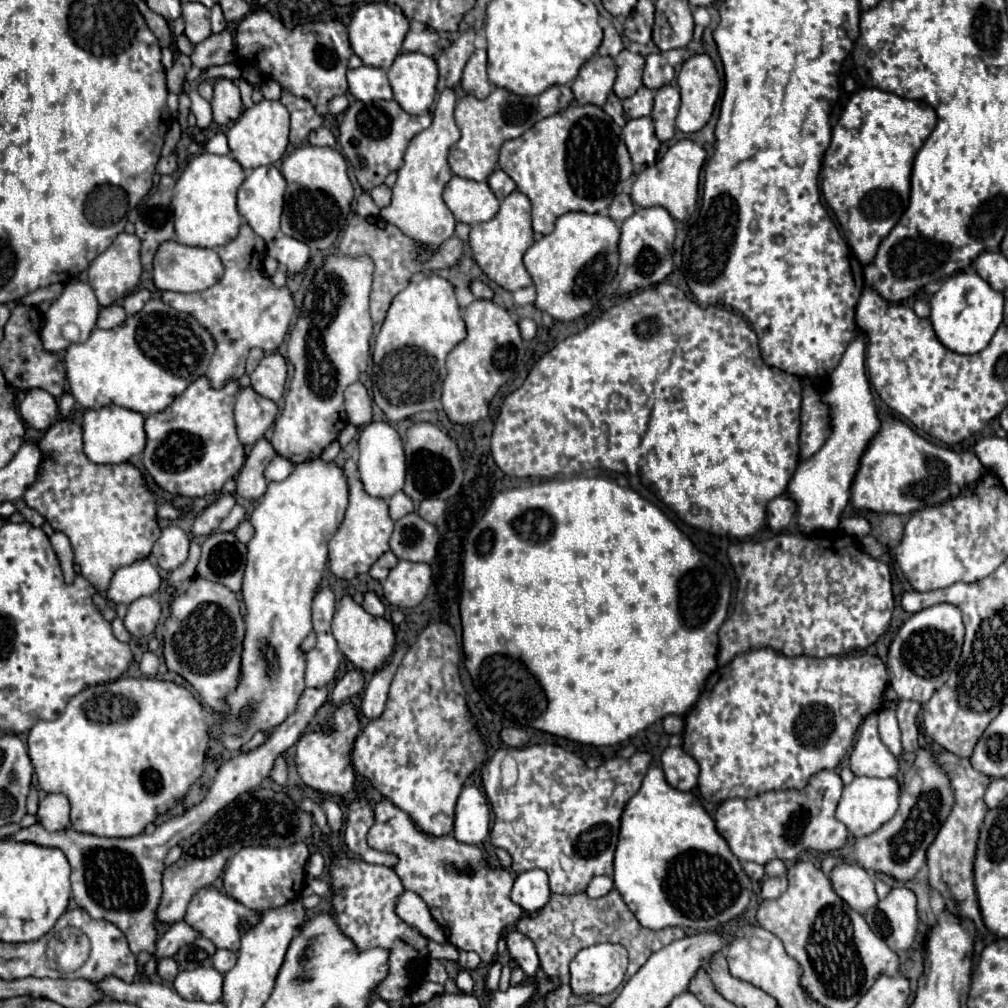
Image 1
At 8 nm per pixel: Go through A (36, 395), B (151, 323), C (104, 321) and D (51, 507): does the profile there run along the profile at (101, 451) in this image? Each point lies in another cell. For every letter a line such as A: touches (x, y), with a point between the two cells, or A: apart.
A: apart
B: touches (116, 405)
C: apart
D: touches (86, 454)

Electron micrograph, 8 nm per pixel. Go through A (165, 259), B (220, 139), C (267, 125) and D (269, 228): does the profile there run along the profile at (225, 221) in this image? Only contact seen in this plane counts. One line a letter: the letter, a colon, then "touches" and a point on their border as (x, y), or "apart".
A: touches (193, 245)
B: touches (215, 153)
C: touches (238, 162)
D: touches (236, 196)

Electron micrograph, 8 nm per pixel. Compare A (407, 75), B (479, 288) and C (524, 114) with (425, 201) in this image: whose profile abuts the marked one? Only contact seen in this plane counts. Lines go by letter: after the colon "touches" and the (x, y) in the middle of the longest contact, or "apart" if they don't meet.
A: touches (435, 101)
B: apart
C: touches (458, 138)

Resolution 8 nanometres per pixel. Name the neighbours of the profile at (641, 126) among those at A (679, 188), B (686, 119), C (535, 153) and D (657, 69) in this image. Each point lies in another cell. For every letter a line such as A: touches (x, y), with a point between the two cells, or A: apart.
A: touches (647, 165)
B: apart
C: touches (627, 150)
D: apart

